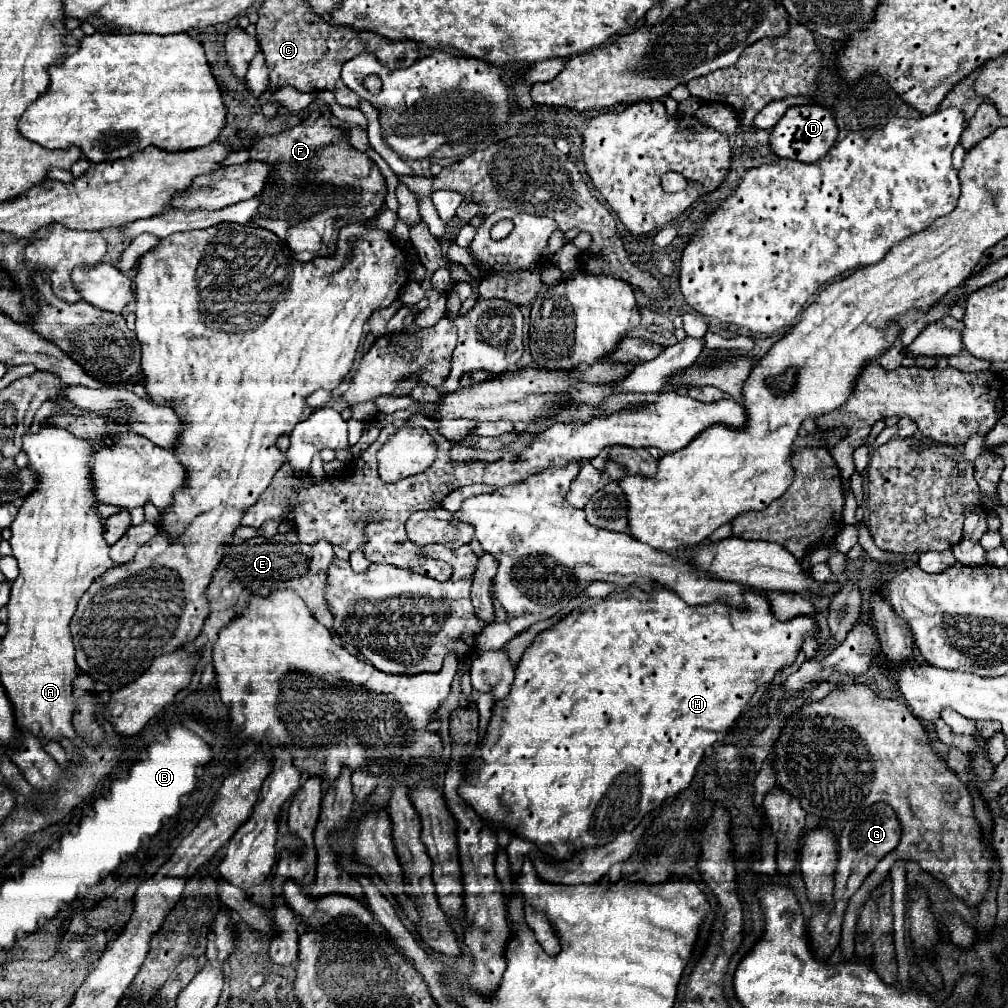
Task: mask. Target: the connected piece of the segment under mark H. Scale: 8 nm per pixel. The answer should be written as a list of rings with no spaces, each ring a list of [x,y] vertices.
[[[653,584],[651,592],[645,592],[637,586],[629,586],[609,594],[605,600],[587,600],[581,608],[575,608],[571,614],[563,616],[555,628],[549,628],[533,640],[533,644],[523,652],[519,668],[515,668],[515,680],[511,692],[505,700],[495,704],[493,716],[487,728],[487,738],[480,750],[479,762],[468,769],[458,788],[458,794],[487,822],[499,822],[509,826],[517,836],[535,842],[543,852],[555,854],[557,860],[565,860],[571,854],[587,846],[607,844],[619,832],[633,830],[643,816],[651,810],[657,810],[661,802],[677,792],[685,790],[703,758],[703,752],[713,746],[721,736],[737,722],[749,700],[761,690],[761,696],[769,690],[775,674],[785,666],[791,666],[803,646],[805,636],[819,636],[819,626],[813,616],[795,616],[789,622],[777,620],[767,594],[757,590],[743,592],[745,608],[733,608],[725,600],[715,600],[713,604],[691,606],[685,604],[669,588],[661,590],[659,584]]]

